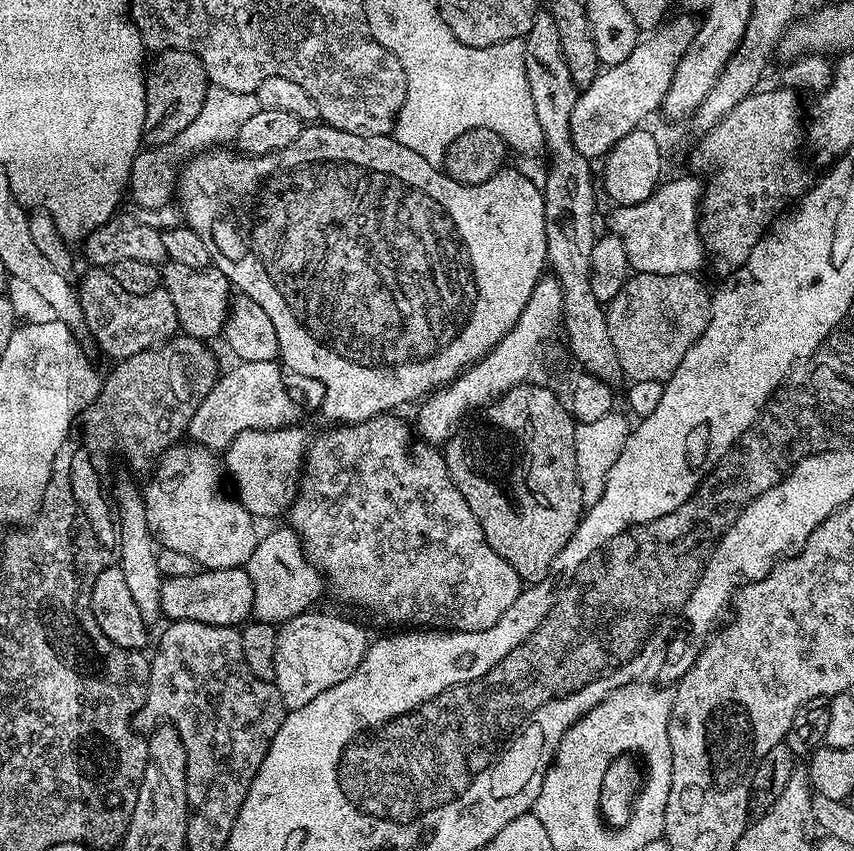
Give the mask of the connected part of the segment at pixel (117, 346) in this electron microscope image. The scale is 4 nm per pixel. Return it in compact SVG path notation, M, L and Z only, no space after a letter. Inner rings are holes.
M92 266L87 270L89 272L81 278L80 284L78 280L84 328L96 339L105 357L109 357L111 352L138 354L177 335L180 327L178 314L174 310L174 301L164 287L155 288L150 294L130 294L118 286L108 268Z

